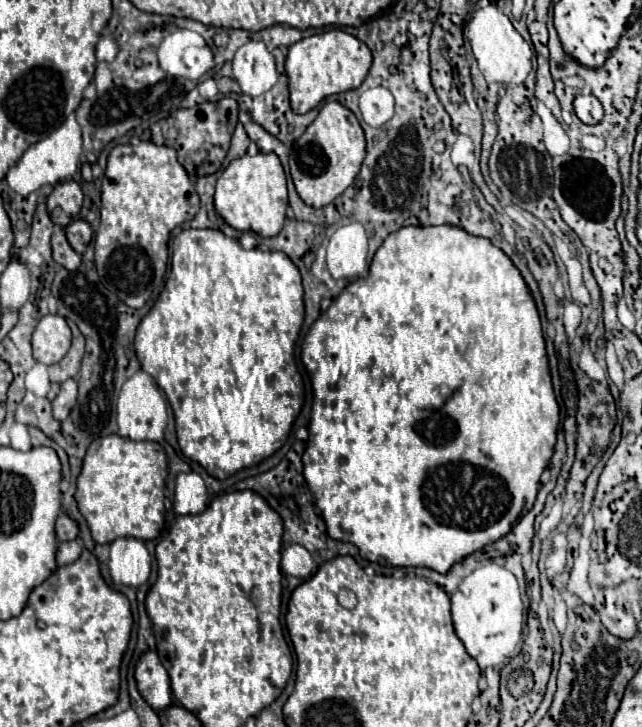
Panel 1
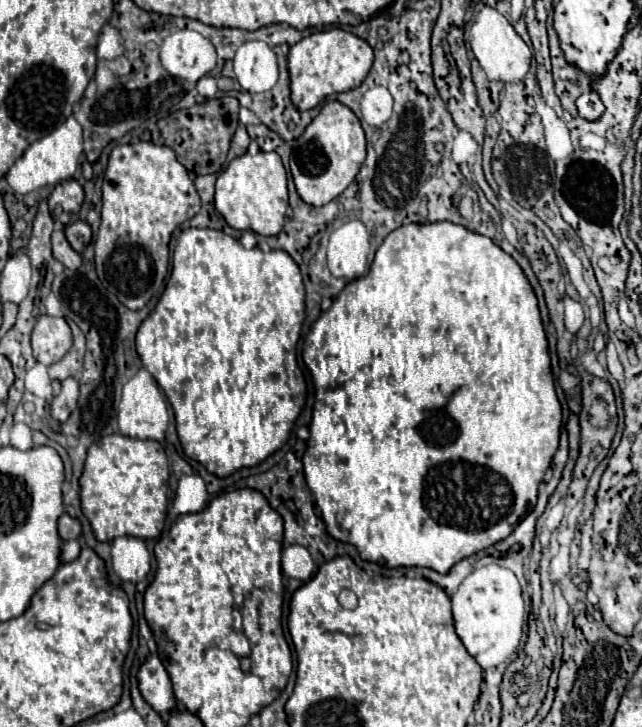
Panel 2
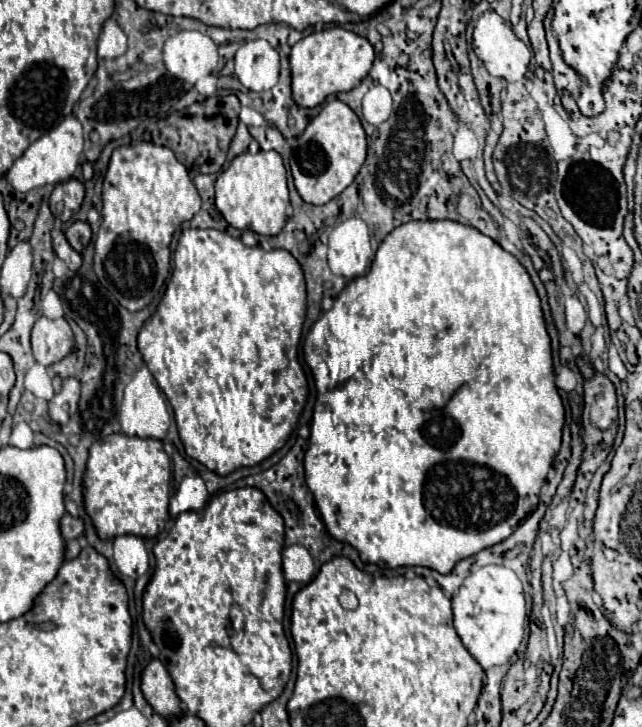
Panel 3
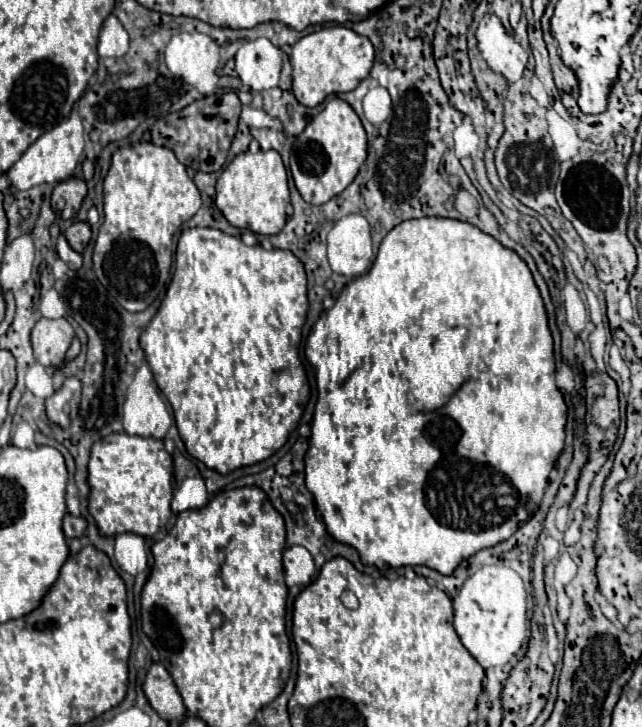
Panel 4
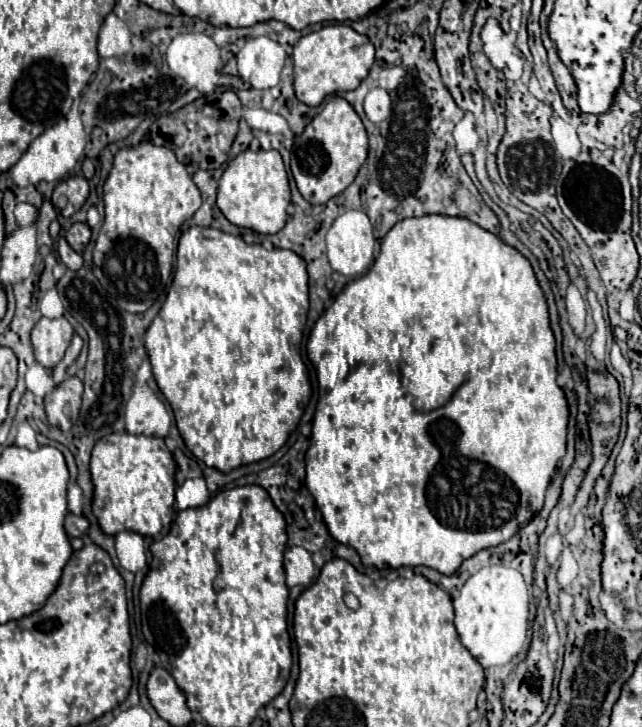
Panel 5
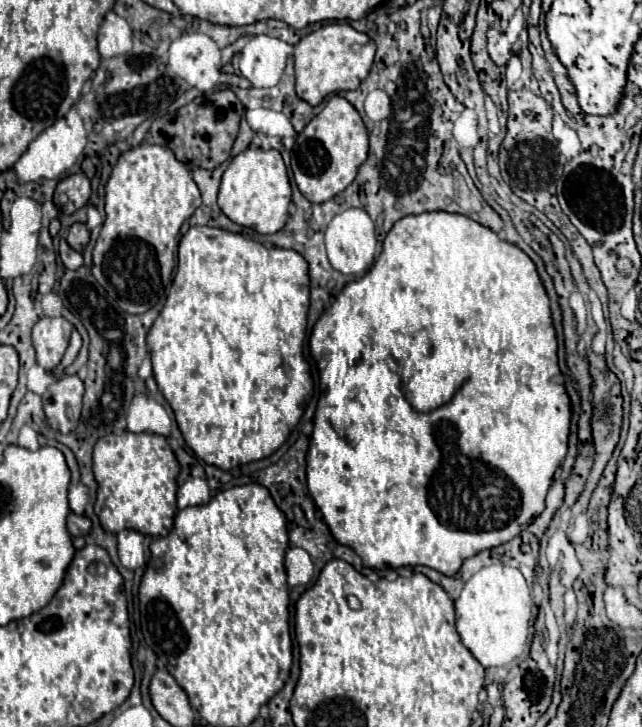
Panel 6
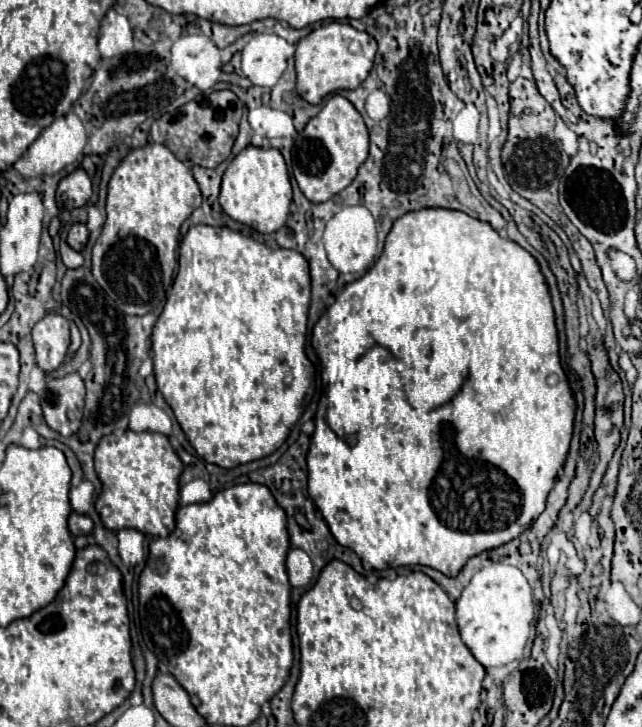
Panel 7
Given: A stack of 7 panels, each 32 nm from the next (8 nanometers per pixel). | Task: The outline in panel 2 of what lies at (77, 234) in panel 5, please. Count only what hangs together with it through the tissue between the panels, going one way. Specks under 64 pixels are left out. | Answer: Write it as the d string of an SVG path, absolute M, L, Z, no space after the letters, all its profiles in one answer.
M76 220L72 224L66 226L66 238L70 242L70 246L82 254L84 248L88 246L88 242L92 240L92 230L90 230L90 224L88 222L82 222L82 220Z

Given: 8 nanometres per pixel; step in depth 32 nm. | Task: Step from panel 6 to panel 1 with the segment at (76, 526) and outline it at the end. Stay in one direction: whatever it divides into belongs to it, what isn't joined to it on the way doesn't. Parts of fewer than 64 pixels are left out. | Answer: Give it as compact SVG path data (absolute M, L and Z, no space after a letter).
M66 514L58 516L56 520L56 538L58 542L64 542L64 540L74 540L78 536L78 526L74 520L70 520Z

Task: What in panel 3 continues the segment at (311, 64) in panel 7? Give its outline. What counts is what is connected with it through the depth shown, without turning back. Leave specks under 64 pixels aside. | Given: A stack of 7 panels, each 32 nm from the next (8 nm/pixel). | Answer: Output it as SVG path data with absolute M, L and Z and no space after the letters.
M332 26L322 32L314 32L292 46L290 74L292 74L292 98L300 108L314 108L330 94L348 92L356 88L370 72L374 62L374 50L370 42L350 30Z

